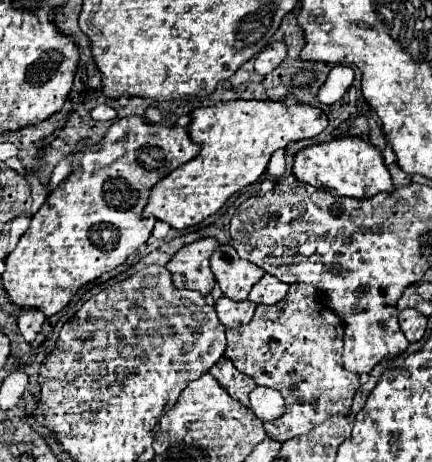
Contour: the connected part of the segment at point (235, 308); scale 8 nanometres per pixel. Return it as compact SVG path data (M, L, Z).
M221 297L219 301L215 301L215 311L219 315L219 321L227 327L227 329L235 329L239 325L245 325L251 321L255 307L251 301L231 301L229 297Z

